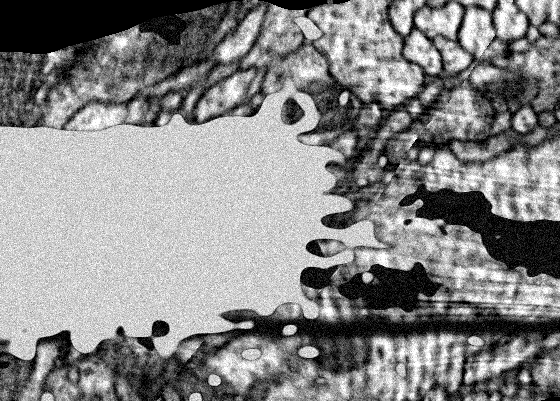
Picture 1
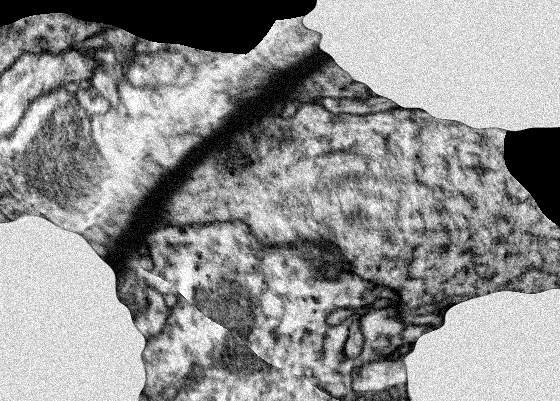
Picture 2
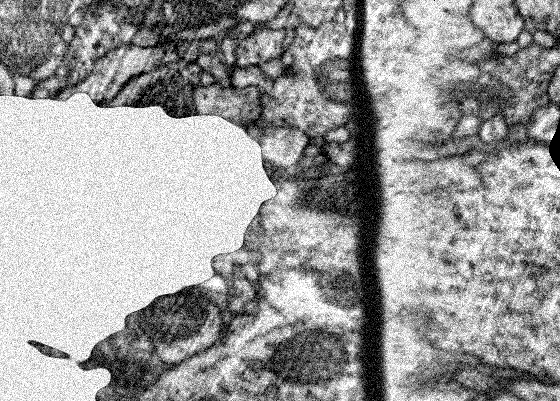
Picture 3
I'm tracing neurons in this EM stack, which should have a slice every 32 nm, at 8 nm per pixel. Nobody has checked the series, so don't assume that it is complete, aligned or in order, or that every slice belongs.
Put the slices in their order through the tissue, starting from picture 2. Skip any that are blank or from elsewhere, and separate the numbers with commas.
2, 1, 3

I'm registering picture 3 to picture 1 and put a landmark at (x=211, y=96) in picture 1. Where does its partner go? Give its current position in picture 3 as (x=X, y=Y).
(x=246, y=44)

